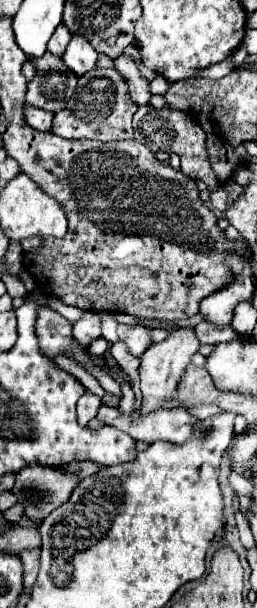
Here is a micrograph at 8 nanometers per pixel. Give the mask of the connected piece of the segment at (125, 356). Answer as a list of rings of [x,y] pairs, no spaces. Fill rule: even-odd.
[[[114,343],[114,345],[112,345],[110,353],[112,353],[112,357],[118,361],[118,365],[120,365],[120,367],[128,373],[128,377],[130,377],[130,386],[136,395],[136,409],[138,409],[138,407],[142,407],[139,378],[140,359],[132,357],[132,355],[128,353],[128,349],[120,349],[120,347],[118,347],[118,343]]]

